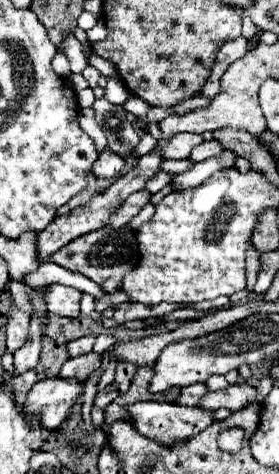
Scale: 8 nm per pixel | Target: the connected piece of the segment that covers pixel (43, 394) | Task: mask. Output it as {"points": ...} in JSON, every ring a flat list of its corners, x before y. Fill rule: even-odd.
{"points":[[63,378,39,380,27,394,23,414,27,422,35,418,43,426,41,430,51,432,63,424,81,392,83,388,77,380,63,380]]}

